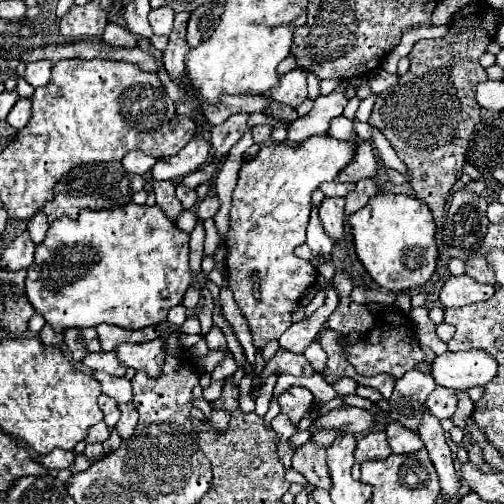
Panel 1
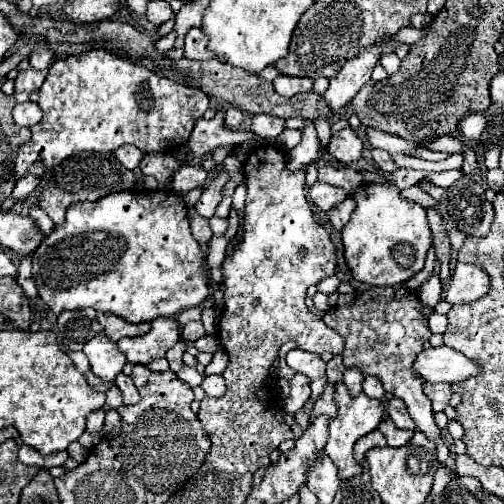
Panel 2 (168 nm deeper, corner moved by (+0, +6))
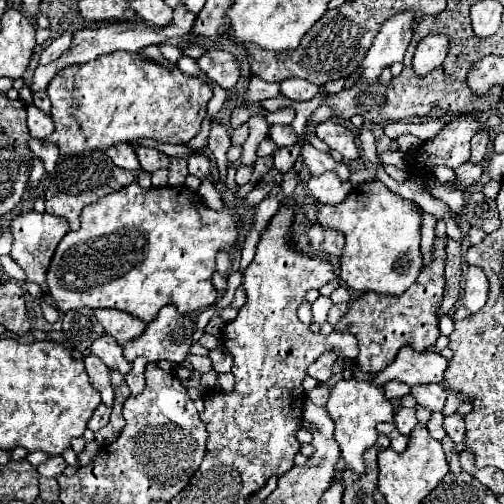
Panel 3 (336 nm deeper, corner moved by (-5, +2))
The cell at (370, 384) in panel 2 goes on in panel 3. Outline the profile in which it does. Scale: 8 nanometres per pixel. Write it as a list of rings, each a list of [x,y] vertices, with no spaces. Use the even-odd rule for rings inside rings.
[[[390,381],[384,385],[384,391],[386,391],[388,399],[400,399],[400,397],[410,393],[410,387],[406,383],[400,383],[400,381]]]

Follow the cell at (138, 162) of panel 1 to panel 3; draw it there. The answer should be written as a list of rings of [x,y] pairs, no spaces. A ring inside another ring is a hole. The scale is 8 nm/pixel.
[[[120,143],[120,145],[108,147],[104,153],[106,153],[106,155],[114,161],[114,165],[120,167],[120,169],[128,169],[128,171],[140,169],[138,159],[134,157],[134,149],[132,149],[132,145],[128,145],[128,143]]]

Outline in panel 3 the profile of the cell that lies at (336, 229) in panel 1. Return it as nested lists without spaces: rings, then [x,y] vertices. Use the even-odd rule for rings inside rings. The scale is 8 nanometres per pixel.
[[[324,173],[318,177],[310,177],[308,189],[320,203],[338,203],[344,201],[352,185],[348,181],[342,181],[336,173]]]

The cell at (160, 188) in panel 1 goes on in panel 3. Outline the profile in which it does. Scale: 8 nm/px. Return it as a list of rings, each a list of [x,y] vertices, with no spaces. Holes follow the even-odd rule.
[[[134,145],[134,151],[136,151],[136,157],[140,161],[140,167],[148,173],[154,173],[156,169],[162,169],[162,167],[168,167],[170,165],[170,159],[168,155],[156,151],[156,149],[148,149],[148,147],[142,147],[142,145]]]

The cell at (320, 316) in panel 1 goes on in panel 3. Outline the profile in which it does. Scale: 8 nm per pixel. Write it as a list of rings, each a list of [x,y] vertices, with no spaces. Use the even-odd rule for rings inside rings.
[[[320,297],[318,301],[312,303],[313,320],[316,323],[323,324],[327,321],[328,311],[332,307],[330,297]]]

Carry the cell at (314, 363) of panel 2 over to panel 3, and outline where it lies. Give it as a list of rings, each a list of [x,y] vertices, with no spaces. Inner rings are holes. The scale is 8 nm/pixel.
[[[322,353],[308,369],[308,375],[312,375],[314,379],[318,379],[320,383],[326,383],[332,377],[332,365],[338,361],[336,353]]]

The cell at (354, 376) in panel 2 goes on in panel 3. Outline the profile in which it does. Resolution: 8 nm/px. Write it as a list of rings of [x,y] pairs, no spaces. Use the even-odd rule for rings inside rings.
[[[410,345],[402,347],[396,359],[376,375],[360,375],[360,379],[372,379],[376,385],[386,385],[388,381],[402,381],[410,387],[440,383],[444,379],[444,371],[448,361],[434,351],[414,351]]]

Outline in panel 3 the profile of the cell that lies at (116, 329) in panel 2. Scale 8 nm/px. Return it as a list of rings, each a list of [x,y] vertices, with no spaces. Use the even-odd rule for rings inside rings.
[[[94,309],[94,315],[118,345],[128,343],[132,337],[138,337],[146,329],[146,323],[142,319],[132,317],[130,313],[122,313],[120,309]]]

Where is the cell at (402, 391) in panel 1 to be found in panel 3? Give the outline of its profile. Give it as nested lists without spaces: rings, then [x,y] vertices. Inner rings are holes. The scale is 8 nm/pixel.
[[[402,407],[396,415],[394,415],[394,425],[398,427],[398,431],[402,433],[402,435],[408,435],[414,427],[416,427],[416,413],[414,413],[414,409],[406,409],[406,407]]]

